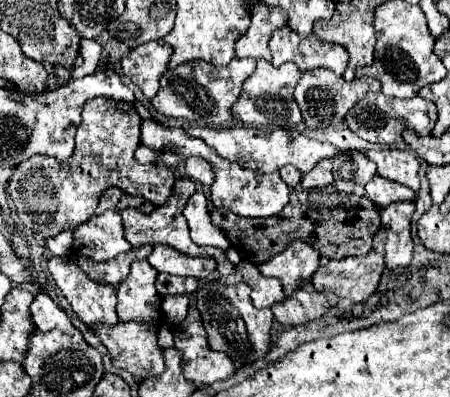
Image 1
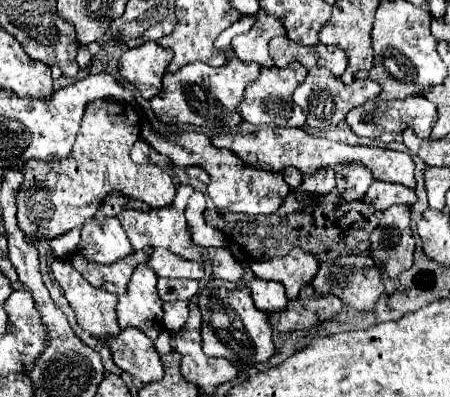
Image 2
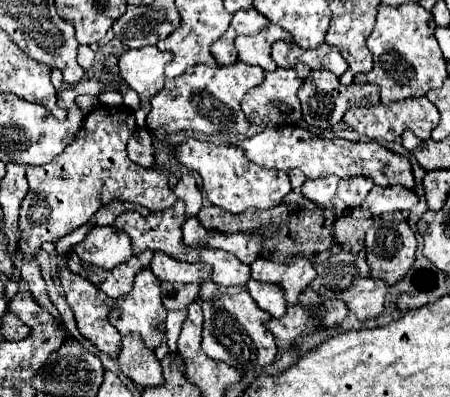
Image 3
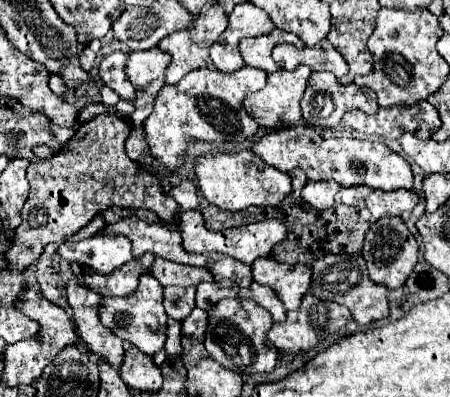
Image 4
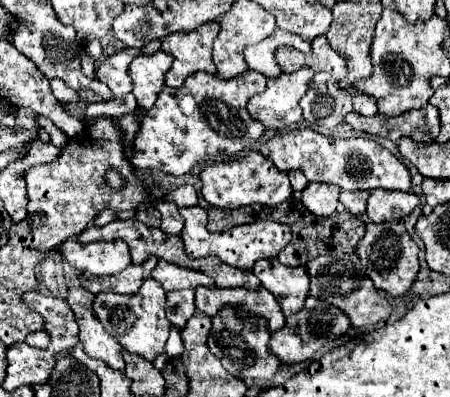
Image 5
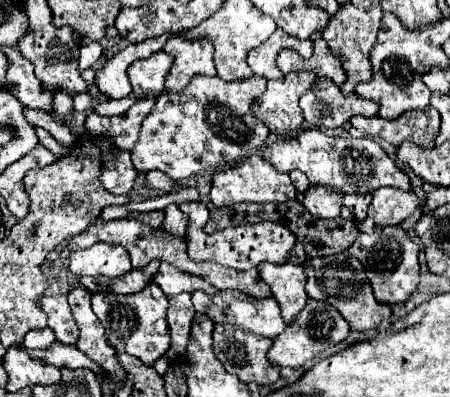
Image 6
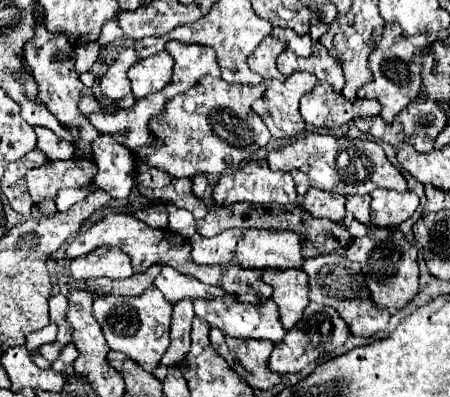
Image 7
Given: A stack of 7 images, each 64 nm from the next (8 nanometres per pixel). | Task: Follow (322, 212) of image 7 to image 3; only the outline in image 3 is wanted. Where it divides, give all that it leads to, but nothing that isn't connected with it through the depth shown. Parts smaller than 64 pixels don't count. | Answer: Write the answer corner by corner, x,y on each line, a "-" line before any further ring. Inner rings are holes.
320,176
314,180
306,180
302,184
302,194
314,202
326,202
334,198
336,184
338,184
336,176

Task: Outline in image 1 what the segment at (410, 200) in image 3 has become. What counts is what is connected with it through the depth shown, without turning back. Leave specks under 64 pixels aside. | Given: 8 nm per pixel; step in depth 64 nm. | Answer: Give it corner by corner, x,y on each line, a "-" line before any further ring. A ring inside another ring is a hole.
378,174
372,176
372,180
364,188
366,188
366,196
380,208
384,208
396,200
414,200
414,192
410,188
404,188
402,184
386,180

